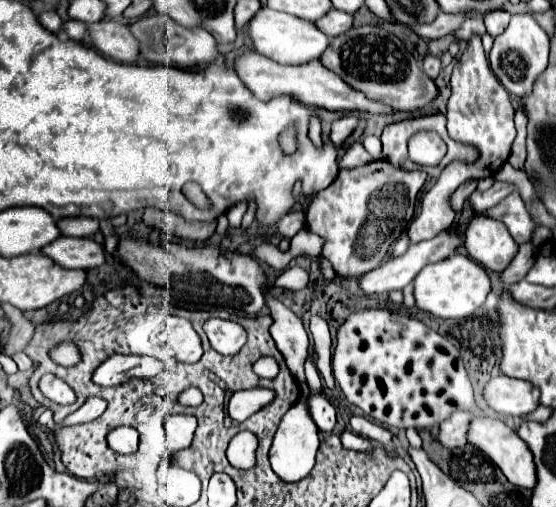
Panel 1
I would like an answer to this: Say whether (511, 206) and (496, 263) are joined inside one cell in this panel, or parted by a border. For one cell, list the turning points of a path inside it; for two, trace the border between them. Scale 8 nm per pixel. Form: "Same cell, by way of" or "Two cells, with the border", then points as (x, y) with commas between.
Two cells, with the border (479, 214), (492, 218), (493, 220), (502, 222), (508, 228), (508, 231), (511, 233), (511, 236), (515, 239), (515, 242), (519, 245)

